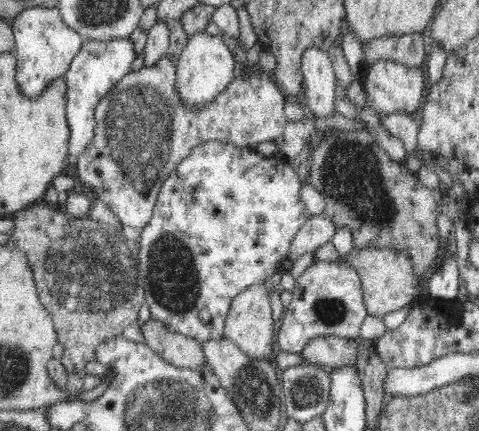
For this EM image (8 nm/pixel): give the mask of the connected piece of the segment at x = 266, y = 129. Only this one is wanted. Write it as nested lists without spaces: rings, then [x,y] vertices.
[[[161,56],[153,68],[142,67],[139,72],[131,71],[131,74],[125,74],[119,82],[115,82],[115,86],[101,96],[99,104],[95,106],[95,136],[77,158],[77,178],[81,178],[85,186],[89,184],[95,188],[99,194],[96,198],[101,198],[122,224],[133,228],[147,226],[163,182],[198,144],[215,141],[233,143],[237,147],[255,146],[257,142],[275,140],[289,122],[283,109],[288,98],[281,88],[277,88],[277,83],[271,80],[269,74],[239,74],[209,104],[189,106],[182,103],[182,97],[175,88],[176,64]]]

